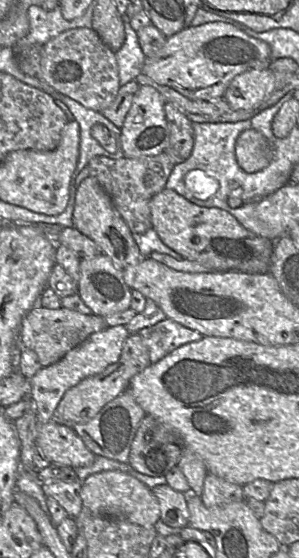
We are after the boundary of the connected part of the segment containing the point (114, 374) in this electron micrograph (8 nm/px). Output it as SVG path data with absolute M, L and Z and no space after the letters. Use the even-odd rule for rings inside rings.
M130 334L123 344L121 356L116 363L108 366L103 372L82 380L63 395L54 412L53 420L71 427L90 421L108 402L123 394L131 378L150 364L152 362L149 351L141 336Z

